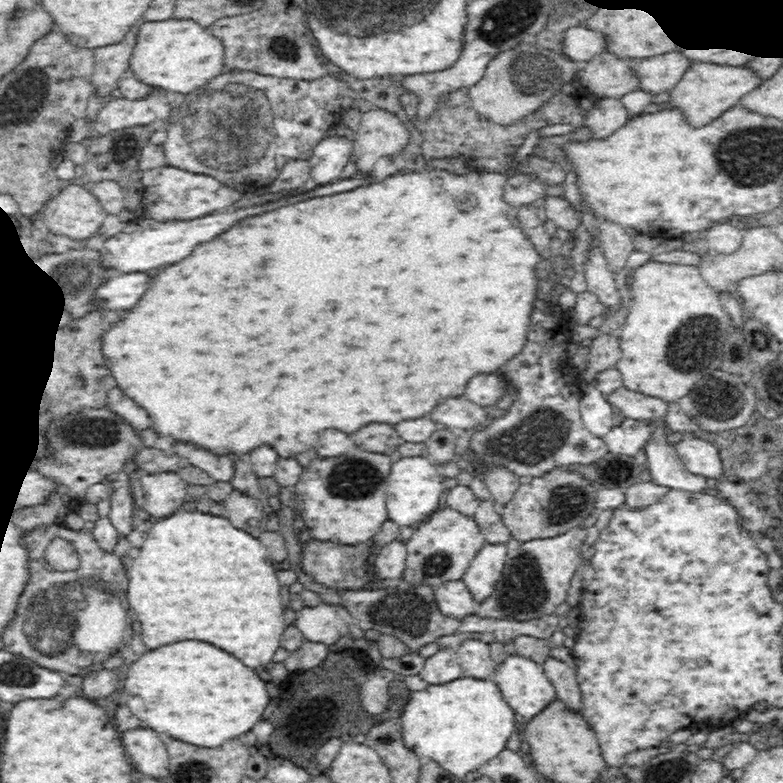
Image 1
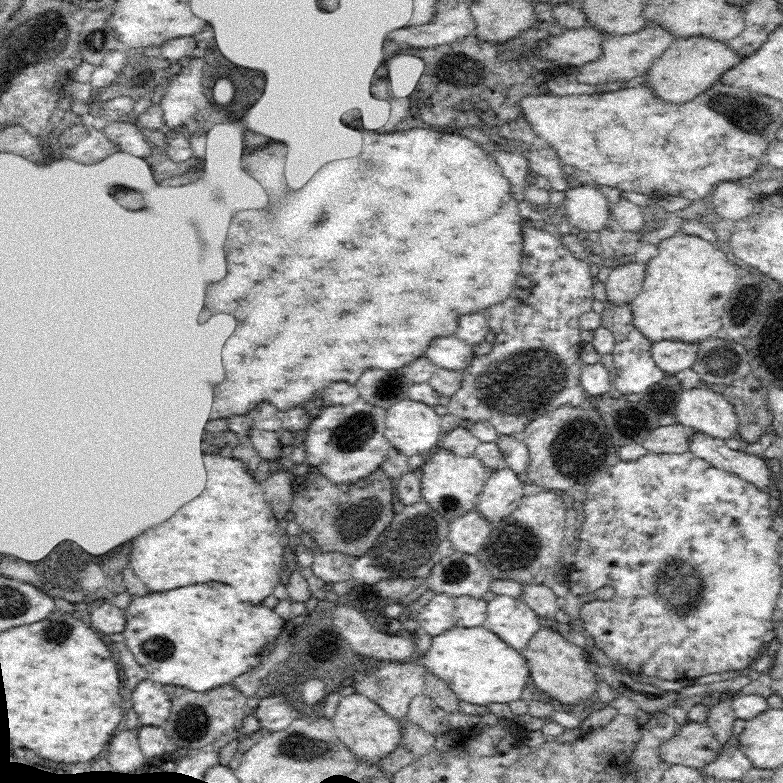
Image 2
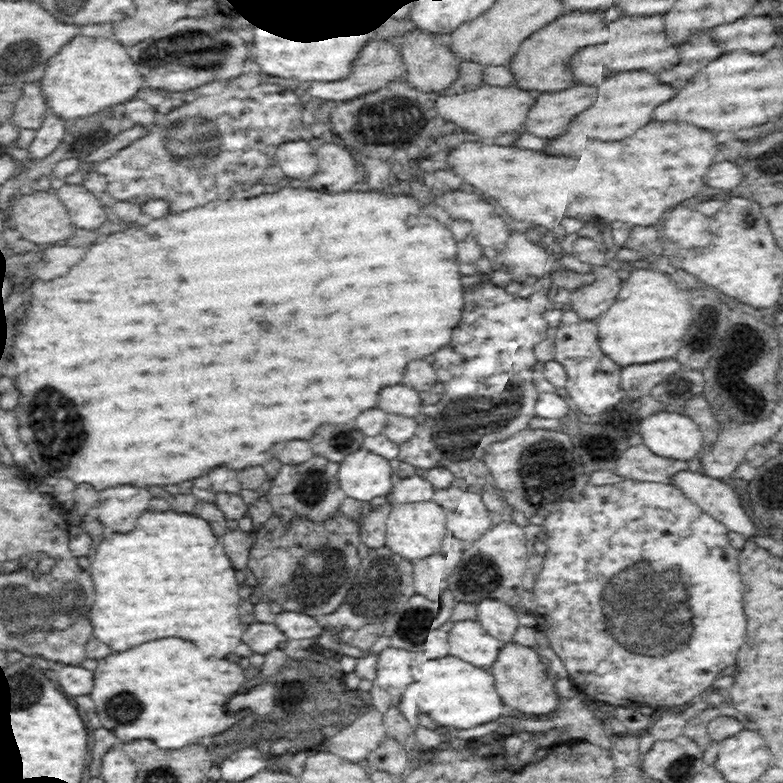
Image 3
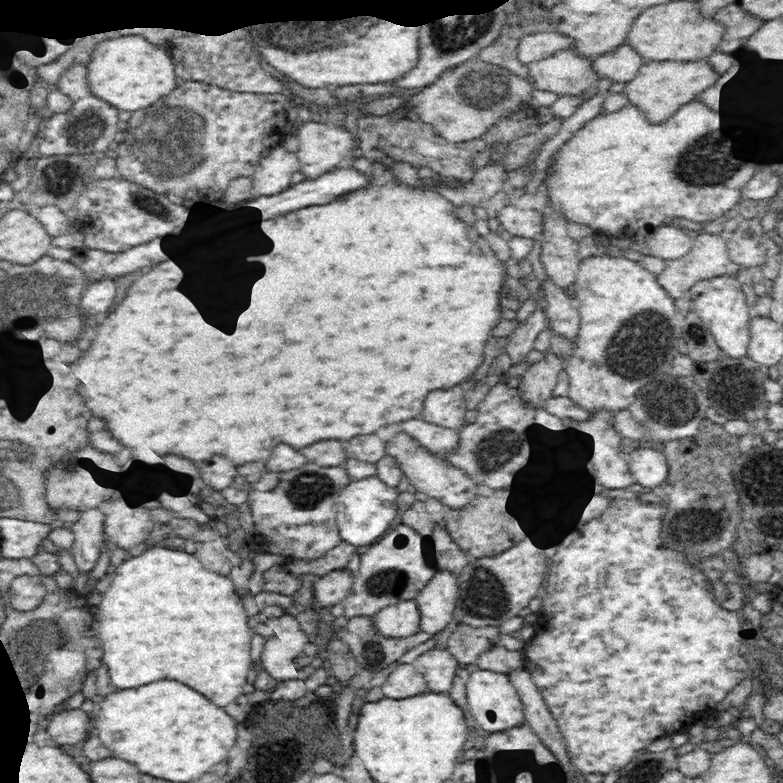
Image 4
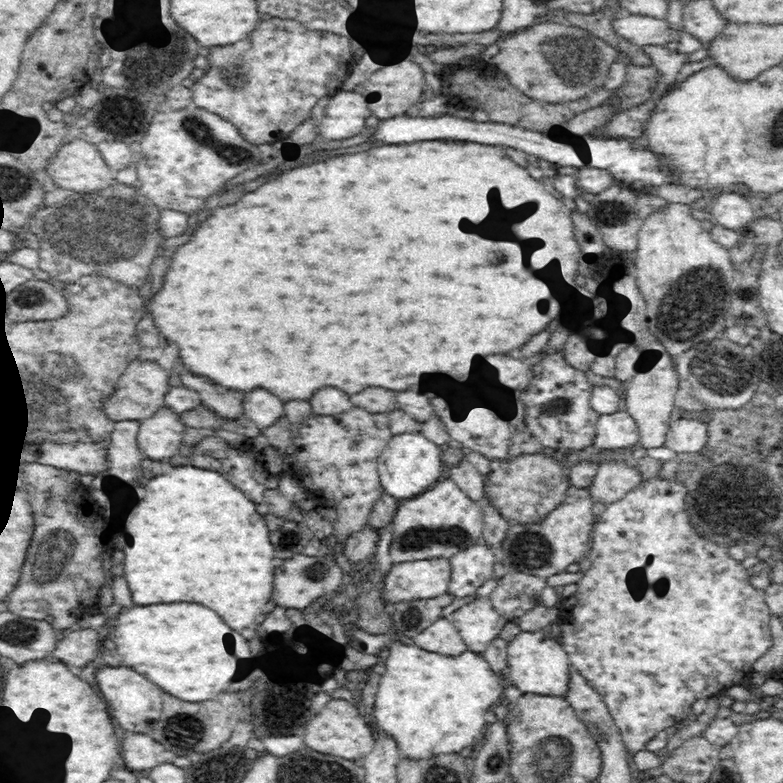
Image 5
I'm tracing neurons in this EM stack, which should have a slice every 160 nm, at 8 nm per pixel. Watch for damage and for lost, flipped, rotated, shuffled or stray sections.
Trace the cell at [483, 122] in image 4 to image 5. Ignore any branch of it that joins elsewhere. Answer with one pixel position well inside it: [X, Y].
[555, 63]

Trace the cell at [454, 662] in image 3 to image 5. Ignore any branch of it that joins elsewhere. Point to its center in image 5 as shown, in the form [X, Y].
[434, 704]

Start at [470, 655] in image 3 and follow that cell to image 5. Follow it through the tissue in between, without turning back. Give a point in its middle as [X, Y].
[537, 665]

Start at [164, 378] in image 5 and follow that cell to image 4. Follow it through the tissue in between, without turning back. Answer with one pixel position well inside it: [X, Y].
[81, 481]

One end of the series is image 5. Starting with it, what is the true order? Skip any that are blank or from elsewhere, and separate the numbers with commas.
5, 4, 1, 2, 3

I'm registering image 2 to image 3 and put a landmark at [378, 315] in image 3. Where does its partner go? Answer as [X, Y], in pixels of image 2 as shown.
[426, 262]

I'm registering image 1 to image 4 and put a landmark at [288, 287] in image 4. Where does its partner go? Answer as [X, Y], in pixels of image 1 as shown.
[341, 269]

